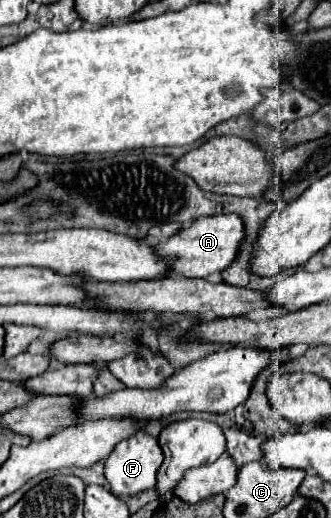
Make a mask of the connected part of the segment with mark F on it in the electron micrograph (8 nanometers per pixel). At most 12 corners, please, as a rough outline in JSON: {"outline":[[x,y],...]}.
{"outline":[[144,430],[122,440],[106,460],[112,494],[156,486],[164,460]]}

